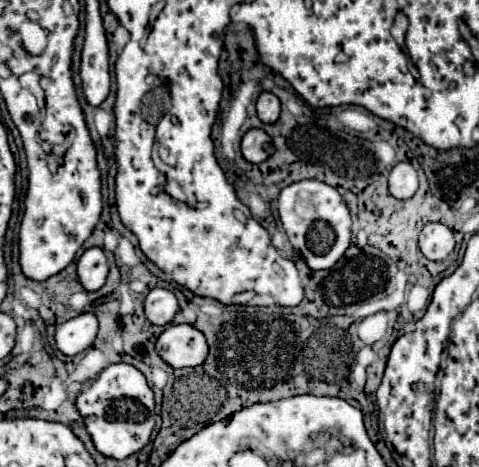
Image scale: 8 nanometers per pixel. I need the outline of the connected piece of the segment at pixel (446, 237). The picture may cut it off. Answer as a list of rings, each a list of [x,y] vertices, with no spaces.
[[[427,223],[419,233],[419,249],[431,261],[443,261],[455,249],[455,237],[443,223]]]

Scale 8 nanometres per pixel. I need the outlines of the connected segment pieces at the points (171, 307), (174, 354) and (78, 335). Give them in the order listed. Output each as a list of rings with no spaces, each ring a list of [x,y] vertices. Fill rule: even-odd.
[[[151,289],[145,299],[145,315],[153,325],[169,325],[177,313],[177,297],[167,289]]]
[[[171,325],[157,339],[157,353],[171,367],[197,367],[205,361],[209,345],[205,335],[193,325]]]
[[[81,313],[57,327],[55,343],[63,355],[77,355],[89,349],[99,331],[95,313]]]

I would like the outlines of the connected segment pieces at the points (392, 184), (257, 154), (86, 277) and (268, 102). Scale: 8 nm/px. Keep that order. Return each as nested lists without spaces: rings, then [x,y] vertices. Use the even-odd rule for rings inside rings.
[[[401,161],[389,173],[389,191],[397,199],[409,199],[417,191],[417,171],[411,163]]]
[[[249,129],[241,141],[241,153],[249,163],[263,163],[271,151],[271,137],[261,129]]]
[[[99,247],[87,249],[77,261],[77,275],[87,291],[101,289],[107,279],[107,257],[103,249]]]
[[[263,91],[257,99],[257,115],[263,123],[275,123],[279,119],[279,113],[281,113],[281,103],[279,99],[269,93],[269,91]]]

